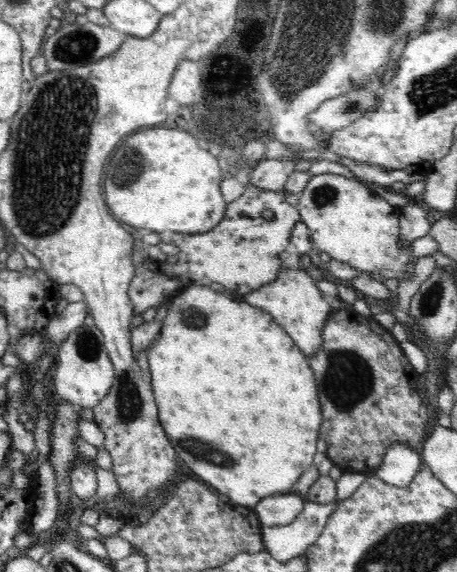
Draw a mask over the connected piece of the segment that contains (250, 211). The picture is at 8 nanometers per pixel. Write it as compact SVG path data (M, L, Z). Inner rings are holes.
M248 183L246 192L225 206L225 216L213 230L201 234L179 233L172 236L174 244L181 251L177 256L179 260L176 265L166 261L152 261L134 251L135 276L129 284L133 316L155 306L163 308L177 288L192 282L217 282L229 293L233 292L240 297L273 282L277 272L281 268L286 268L279 254L286 250L290 243L291 230L299 221L299 209L287 202L283 192L260 190ZM265 210L273 212L273 217L269 220L263 218L261 212Z

